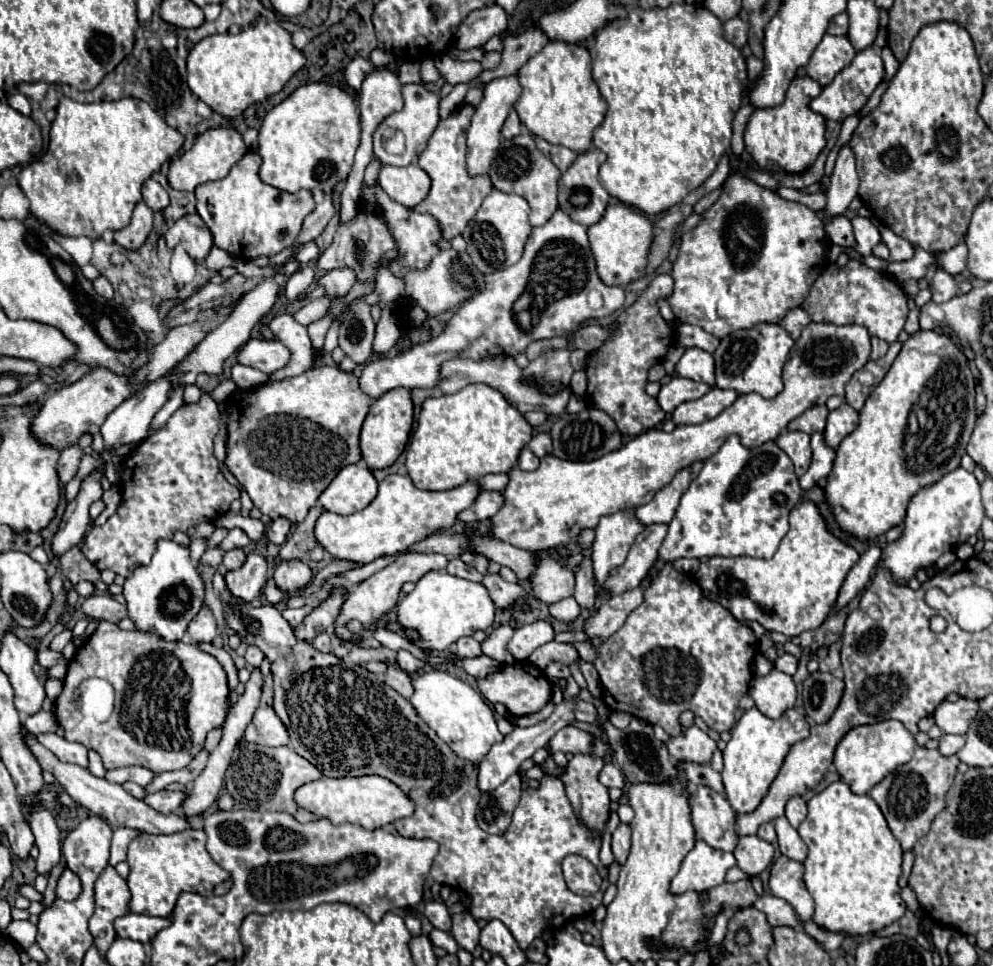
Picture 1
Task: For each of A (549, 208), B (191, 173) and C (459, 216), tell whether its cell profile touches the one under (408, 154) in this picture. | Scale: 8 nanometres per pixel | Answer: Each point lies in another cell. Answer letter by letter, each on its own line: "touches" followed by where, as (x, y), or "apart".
A: apart
B: apart
C: touches (428, 139)

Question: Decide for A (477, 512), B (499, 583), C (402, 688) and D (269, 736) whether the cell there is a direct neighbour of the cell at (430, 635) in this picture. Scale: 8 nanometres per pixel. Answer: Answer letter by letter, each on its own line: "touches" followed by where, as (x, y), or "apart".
A: apart
B: touches (489, 595)
C: apart
D: apart

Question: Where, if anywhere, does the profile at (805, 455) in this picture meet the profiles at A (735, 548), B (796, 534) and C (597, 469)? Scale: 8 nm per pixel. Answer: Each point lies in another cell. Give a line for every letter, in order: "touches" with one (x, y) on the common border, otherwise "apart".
A: touches (788, 456)
B: apart
C: touches (780, 433)

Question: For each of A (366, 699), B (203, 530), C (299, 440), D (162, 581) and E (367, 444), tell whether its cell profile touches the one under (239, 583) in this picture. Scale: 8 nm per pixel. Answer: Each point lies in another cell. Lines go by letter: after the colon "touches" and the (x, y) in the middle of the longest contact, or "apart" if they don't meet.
A: touches (242, 600)
B: apart
C: apart
D: apart
E: apart

